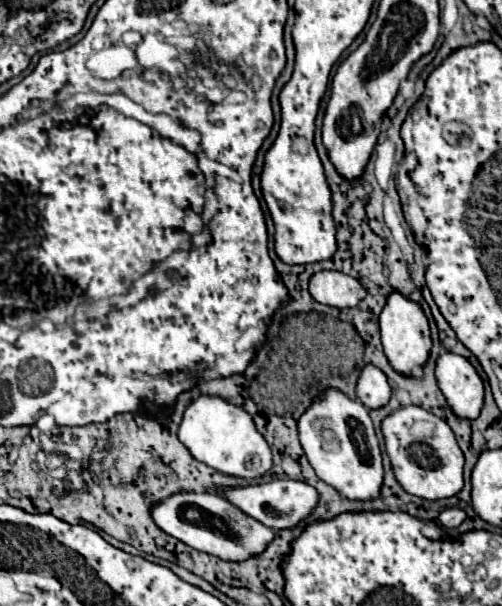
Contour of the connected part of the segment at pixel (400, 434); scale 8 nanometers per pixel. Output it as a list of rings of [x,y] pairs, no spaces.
[[[414,404],[402,406],[382,420],[382,434],[394,476],[406,492],[424,500],[440,500],[450,498],[462,490],[464,456],[456,444],[454,432],[442,418]]]

